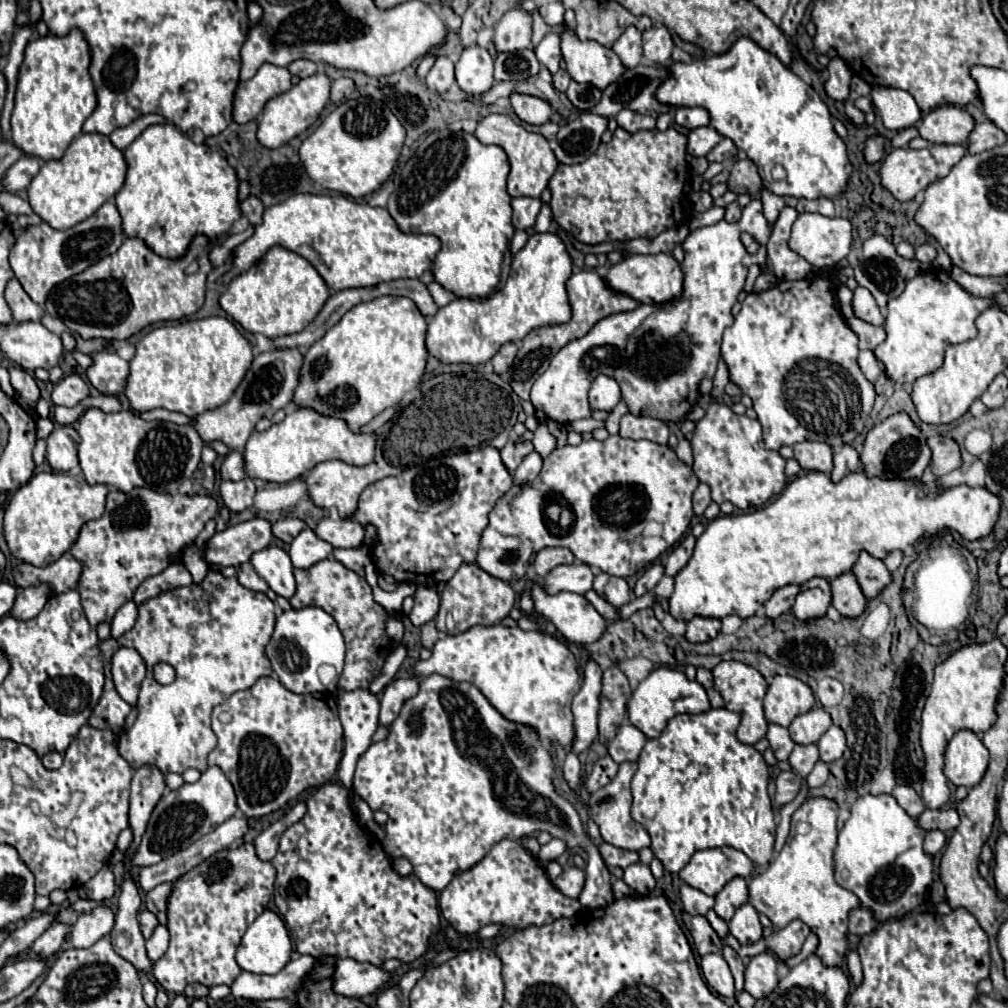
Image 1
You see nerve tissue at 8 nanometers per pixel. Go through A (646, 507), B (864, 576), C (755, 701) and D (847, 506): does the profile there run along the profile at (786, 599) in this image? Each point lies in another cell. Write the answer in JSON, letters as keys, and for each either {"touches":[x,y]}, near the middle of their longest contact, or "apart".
{"A":"apart","B":"apart","C":"apart","D":{"touches":[779,588]}}

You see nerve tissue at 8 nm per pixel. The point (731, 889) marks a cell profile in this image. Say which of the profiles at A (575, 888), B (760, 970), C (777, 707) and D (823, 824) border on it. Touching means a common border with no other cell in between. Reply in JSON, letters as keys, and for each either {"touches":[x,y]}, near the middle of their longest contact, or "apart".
{"A":"apart","B":"apart","C":"apart","D":{"touches":[747,890]}}

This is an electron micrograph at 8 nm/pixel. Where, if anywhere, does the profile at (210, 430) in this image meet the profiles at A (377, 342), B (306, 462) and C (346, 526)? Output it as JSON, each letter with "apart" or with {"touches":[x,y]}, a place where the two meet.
{"A":{"touches":[296,386]},"B":{"touches":[248,439]},"C":"apart"}

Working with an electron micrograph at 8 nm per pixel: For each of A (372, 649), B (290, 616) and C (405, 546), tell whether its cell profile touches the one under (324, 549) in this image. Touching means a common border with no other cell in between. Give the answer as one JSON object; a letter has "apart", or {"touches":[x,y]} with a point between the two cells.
{"A":{"touches":[312,565]},"B":"apart","C":"apart"}

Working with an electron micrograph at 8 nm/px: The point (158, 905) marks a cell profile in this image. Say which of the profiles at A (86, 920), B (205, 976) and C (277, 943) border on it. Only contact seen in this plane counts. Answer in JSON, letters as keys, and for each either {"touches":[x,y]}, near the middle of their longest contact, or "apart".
{"A":"apart","B":{"touches":[166,904]},"C":"apart"}

